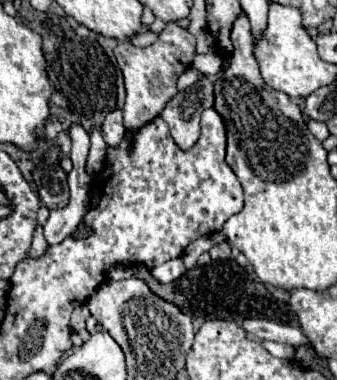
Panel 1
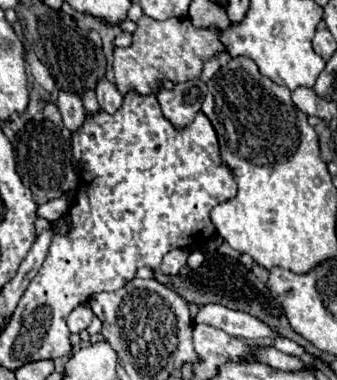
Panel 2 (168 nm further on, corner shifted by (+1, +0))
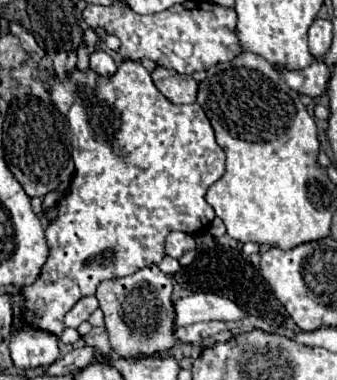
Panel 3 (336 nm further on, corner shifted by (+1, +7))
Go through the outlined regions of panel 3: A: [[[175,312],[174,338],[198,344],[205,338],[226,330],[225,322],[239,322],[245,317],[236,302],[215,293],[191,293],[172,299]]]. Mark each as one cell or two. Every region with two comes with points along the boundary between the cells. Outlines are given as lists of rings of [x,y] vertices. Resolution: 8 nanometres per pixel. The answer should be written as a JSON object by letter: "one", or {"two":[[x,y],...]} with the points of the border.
{"A":{"two":[[224,322],[220,320],[197,321],[174,328]]}}

